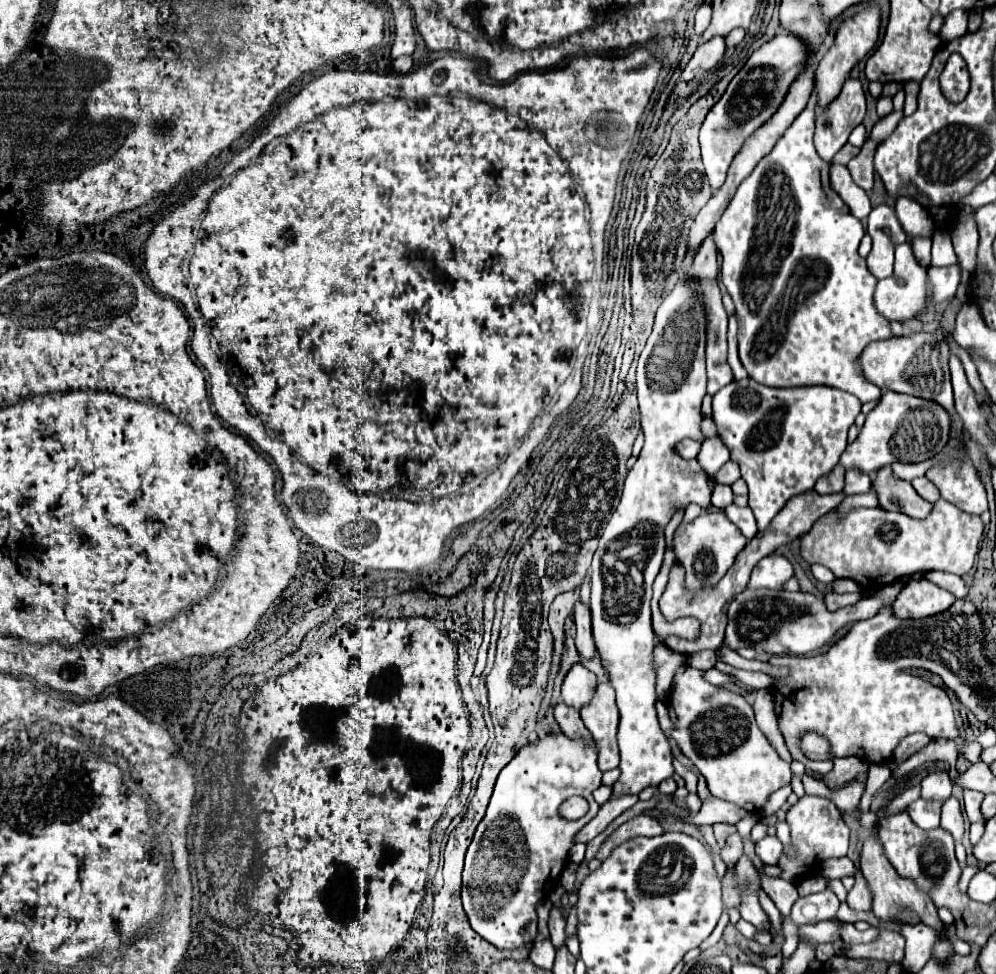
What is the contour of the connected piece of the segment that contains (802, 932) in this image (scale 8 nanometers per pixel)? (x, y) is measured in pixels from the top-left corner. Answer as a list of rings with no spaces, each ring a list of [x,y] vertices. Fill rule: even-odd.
[[[819,921],[815,925],[803,925],[799,929],[799,937],[809,943],[833,943],[839,941],[839,921]]]

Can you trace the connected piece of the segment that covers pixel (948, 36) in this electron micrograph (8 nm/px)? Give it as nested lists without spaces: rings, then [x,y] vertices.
[[[957,9],[945,17],[945,25],[941,27],[941,39],[951,41],[955,37],[961,37],[967,33],[967,11]]]

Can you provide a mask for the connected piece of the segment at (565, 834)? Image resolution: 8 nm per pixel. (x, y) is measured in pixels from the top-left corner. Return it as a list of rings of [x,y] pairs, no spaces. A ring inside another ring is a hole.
[[[555,731],[545,735],[543,739],[537,739],[535,743],[527,743],[527,747],[521,747],[517,755],[501,769],[487,813],[481,819],[473,841],[465,855],[465,869],[463,869],[463,907],[469,917],[471,927],[487,939],[497,949],[517,949],[521,945],[527,945],[537,935],[537,913],[535,905],[545,895],[545,889],[553,885],[553,877],[559,877],[567,857],[569,849],[573,847],[575,833],[589,823],[597,811],[599,805],[593,799],[593,789],[601,785],[601,771],[597,767],[597,745],[595,741],[587,739],[571,739],[563,731]],[[579,795],[587,799],[589,811],[585,817],[577,821],[565,821],[559,817],[559,805]]]

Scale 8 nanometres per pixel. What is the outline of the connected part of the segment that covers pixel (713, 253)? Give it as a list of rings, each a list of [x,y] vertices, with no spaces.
[[[709,235],[701,249],[695,255],[693,267],[689,271],[689,277],[693,279],[717,279],[719,267],[717,267],[717,247],[713,243],[713,235]]]

